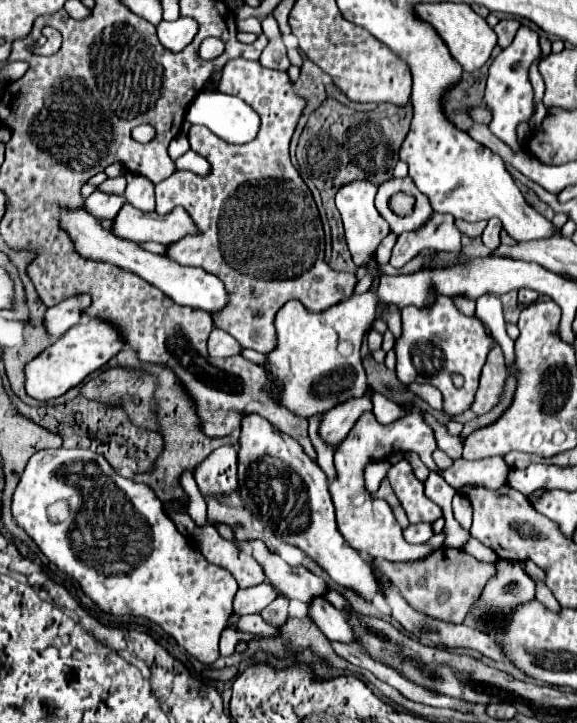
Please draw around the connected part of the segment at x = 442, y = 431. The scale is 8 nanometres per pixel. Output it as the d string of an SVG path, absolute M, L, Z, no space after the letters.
M427 413L427 421L431 421L431 425L433 425L435 433L437 433L437 447L439 447L441 451L445 451L451 459L459 459L459 457L461 457L461 449L463 449L459 437L449 435L447 429L445 429L445 425L439 423L431 413Z

